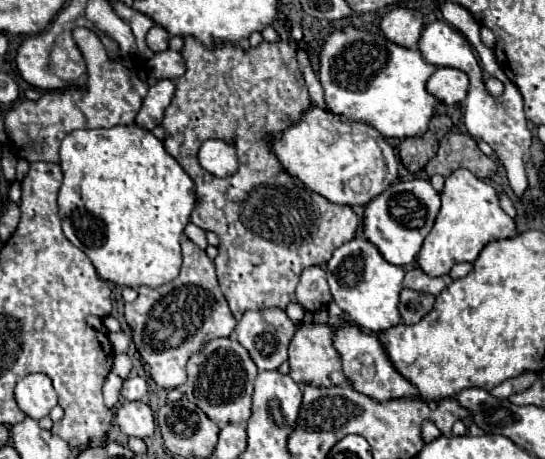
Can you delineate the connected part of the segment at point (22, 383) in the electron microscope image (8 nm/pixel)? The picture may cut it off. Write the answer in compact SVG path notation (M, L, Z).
M32 373L18 381L16 385L18 407L32 419L42 419L58 403L52 381L44 373Z

